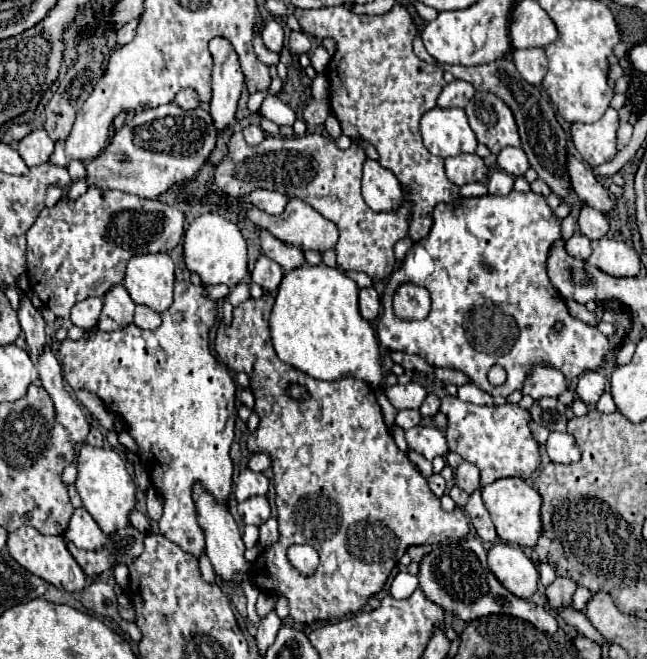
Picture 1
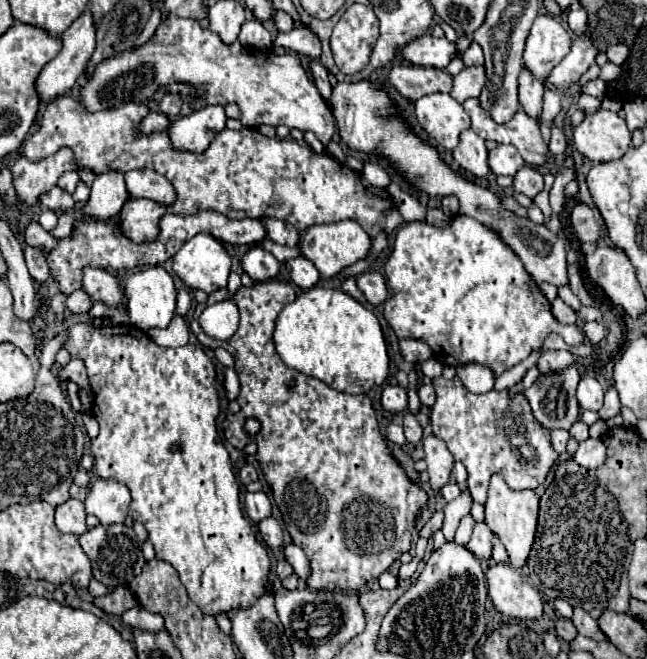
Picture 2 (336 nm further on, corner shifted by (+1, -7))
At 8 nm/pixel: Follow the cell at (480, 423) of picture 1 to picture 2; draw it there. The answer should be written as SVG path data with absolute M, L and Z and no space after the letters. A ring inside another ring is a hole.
M440 376L434 378L432 384L436 390L436 404L430 410L432 432L448 444L454 460L460 460L466 466L468 488L474 502L484 504L492 474L502 472L512 490L538 488L544 484L550 468L558 460L558 454L550 444L550 430L538 424L524 394L512 394L508 388L472 394L458 376L452 380L444 380ZM506 434L518 434L518 454Z

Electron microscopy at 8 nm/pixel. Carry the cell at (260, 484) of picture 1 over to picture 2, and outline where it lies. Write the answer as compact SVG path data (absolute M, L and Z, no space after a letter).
M248 492L244 498L244 510L252 522L260 522L270 516L270 500L264 492Z

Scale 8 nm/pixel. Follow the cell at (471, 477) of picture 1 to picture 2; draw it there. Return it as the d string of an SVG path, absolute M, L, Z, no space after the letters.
M478 522L472 532L472 538L468 542L468 550L474 552L484 562L490 560L492 558L492 536L494 536L492 530L486 524Z

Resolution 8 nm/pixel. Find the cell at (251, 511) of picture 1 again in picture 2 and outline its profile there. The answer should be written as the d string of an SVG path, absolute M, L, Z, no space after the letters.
M272 516L266 518L266 520L262 520L262 522L258 524L258 530L260 530L260 534L262 534L262 540L264 540L272 550L276 550L276 548L282 546L282 528L280 528L280 524L278 524Z

